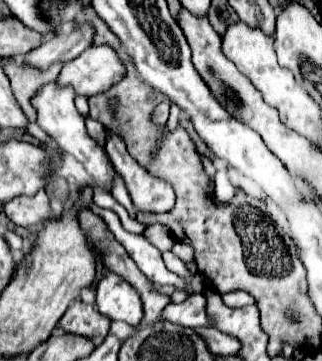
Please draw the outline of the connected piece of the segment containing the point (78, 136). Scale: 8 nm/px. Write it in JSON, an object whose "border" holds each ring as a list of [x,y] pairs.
{"border":[[[54,81],[46,83],[30,99],[32,107],[36,109],[36,123],[48,133],[48,137],[52,137],[58,143],[58,147],[62,151],[74,155],[79,162],[84,163],[84,167],[92,175],[93,181],[110,185],[110,181],[114,177],[114,169],[108,165],[108,161],[104,157],[104,151],[86,133],[84,119],[78,113],[76,105],[74,105],[74,99],[76,99],[76,95],[74,95],[74,91],[70,91],[70,87],[58,87],[58,83],[54,83]]]}

